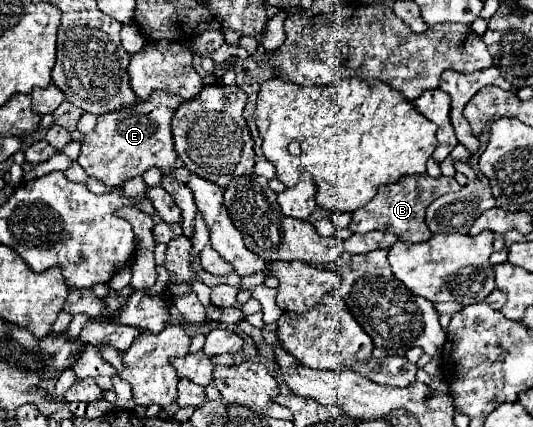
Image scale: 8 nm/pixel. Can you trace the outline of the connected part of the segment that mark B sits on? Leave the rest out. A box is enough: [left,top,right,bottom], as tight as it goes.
[349,174,461,242]

